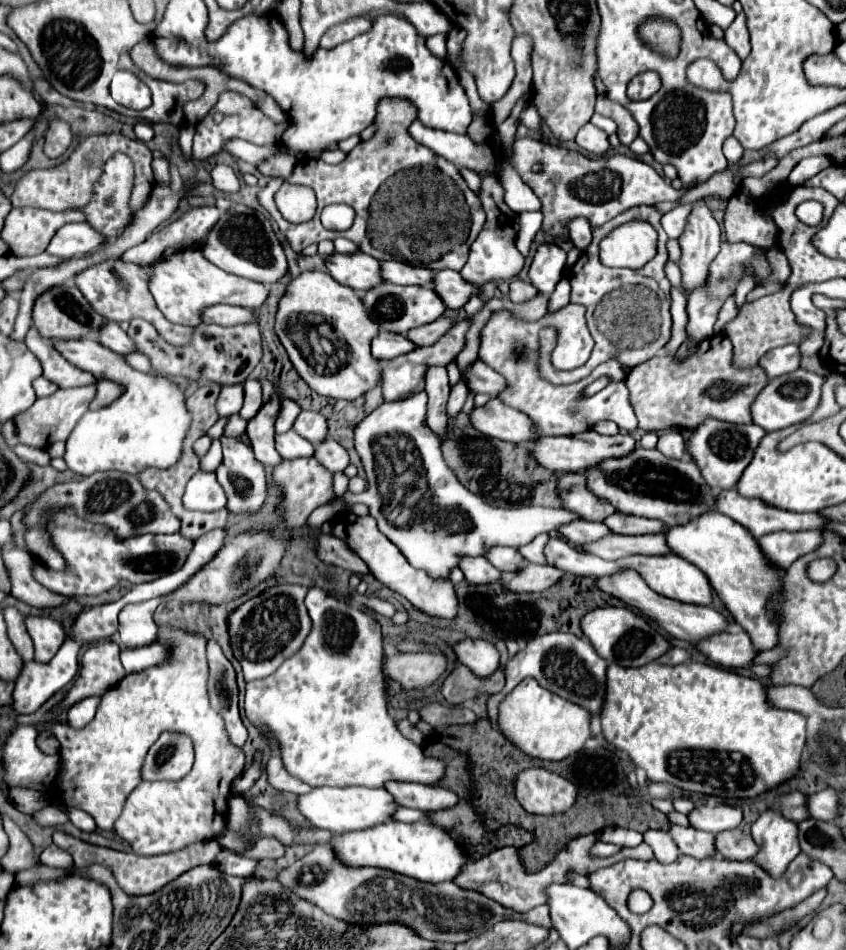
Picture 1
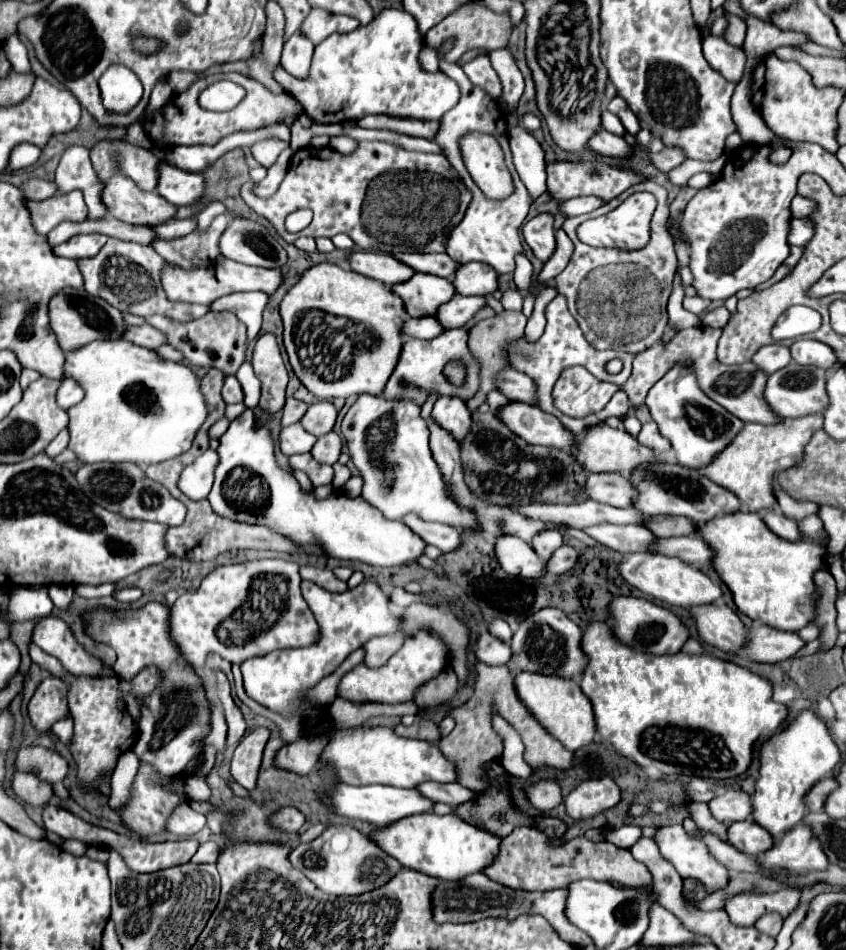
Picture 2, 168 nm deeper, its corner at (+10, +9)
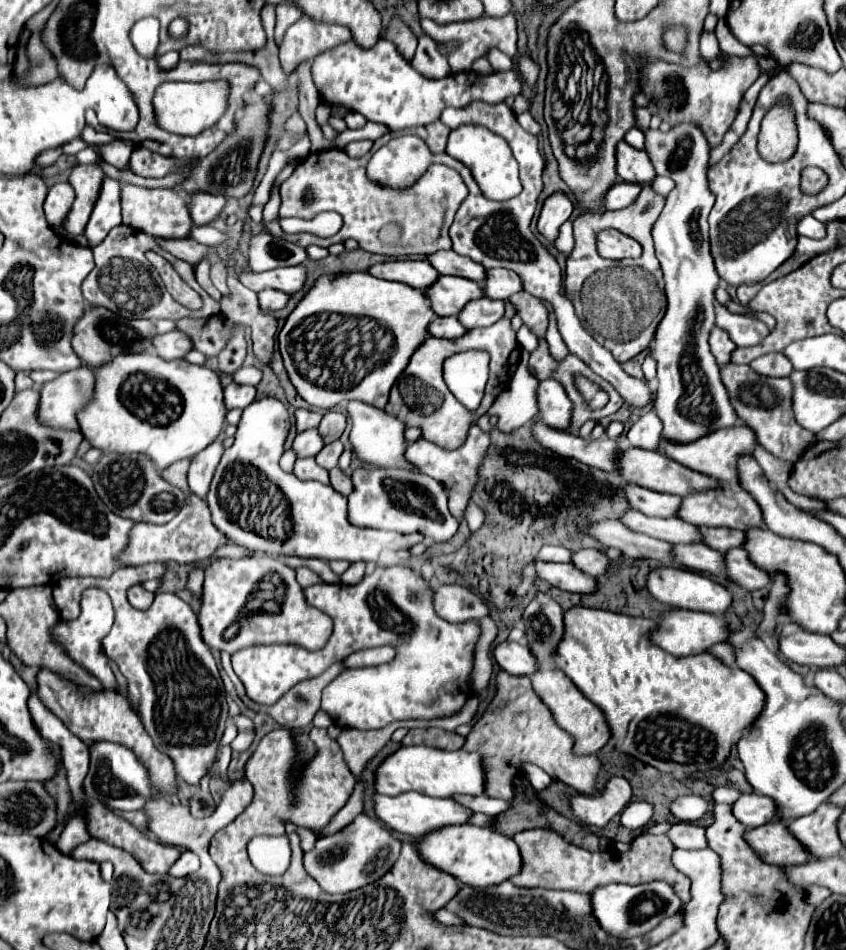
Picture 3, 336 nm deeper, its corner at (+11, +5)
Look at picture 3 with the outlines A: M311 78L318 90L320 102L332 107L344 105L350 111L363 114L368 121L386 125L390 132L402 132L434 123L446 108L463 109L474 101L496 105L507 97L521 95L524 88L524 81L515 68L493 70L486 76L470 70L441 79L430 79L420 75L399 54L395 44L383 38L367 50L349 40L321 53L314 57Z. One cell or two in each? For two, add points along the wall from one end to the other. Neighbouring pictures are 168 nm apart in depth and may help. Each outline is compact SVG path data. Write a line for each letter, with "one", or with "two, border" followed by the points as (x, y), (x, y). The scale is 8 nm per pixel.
A: one

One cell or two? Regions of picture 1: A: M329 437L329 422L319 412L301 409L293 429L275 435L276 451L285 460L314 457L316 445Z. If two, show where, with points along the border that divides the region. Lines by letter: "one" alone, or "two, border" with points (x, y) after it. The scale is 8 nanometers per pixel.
A: two, border (292, 429), (304, 437), (315, 445)

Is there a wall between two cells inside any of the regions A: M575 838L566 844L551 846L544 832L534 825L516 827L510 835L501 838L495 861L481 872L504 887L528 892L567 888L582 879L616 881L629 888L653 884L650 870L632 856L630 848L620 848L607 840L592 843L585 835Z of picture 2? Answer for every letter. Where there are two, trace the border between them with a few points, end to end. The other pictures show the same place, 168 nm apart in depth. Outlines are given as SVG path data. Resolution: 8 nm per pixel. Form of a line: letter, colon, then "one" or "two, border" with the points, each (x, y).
A: one

